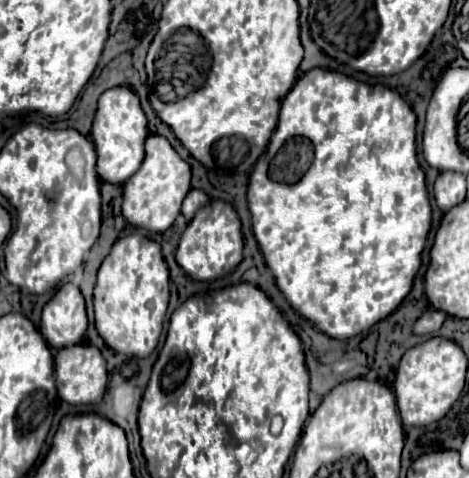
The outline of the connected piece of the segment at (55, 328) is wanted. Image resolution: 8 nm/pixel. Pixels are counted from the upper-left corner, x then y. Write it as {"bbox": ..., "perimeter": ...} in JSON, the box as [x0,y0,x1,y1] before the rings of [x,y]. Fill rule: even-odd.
{"bbox":[41,284,87,348],"perimeter":[[[65,284],[45,304],[41,316],[41,334],[53,348],[79,344],[87,330],[87,312],[81,290],[75,284]]]}

